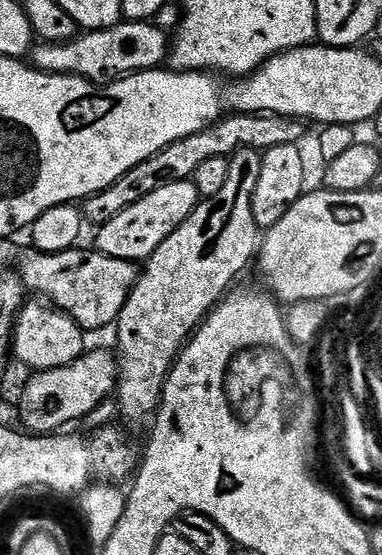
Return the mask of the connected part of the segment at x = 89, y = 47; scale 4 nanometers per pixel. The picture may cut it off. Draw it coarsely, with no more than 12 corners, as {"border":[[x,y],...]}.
{"border":[[150,20],[38,44],[46,74],[99,84],[157,70],[172,42]]}

